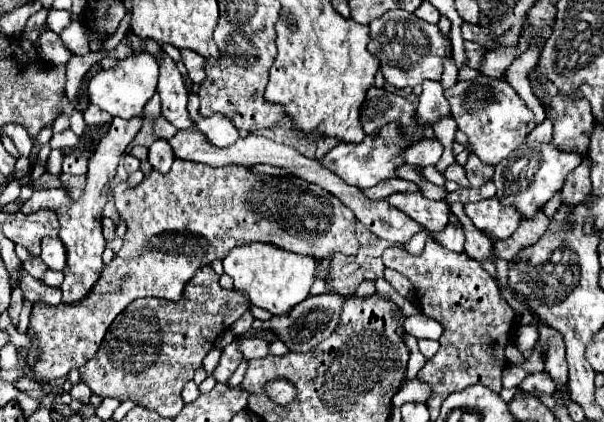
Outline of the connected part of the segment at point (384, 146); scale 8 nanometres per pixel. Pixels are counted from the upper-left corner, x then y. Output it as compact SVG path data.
M387 124L387 126L381 128L379 136L365 136L365 140L361 144L339 144L339 146L331 148L323 156L321 164L325 168L329 168L331 172L335 172L339 178L343 178L347 184L353 184L353 186L359 186L361 190L365 190L365 188L371 188L377 182L385 180L385 178L393 178L395 176L395 168L399 164L403 164L403 158L399 156L401 150L405 150L409 144L413 144L419 138L423 138L421 126L419 126L417 138L407 142L407 140L403 140L403 134L401 134L399 126Z

